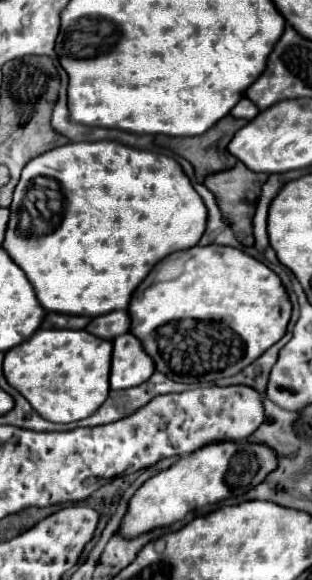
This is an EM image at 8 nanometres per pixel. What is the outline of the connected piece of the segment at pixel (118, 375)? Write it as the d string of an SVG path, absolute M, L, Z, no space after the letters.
M118 335L114 339L112 353L112 373L110 387L112 389L128 389L144 383L154 373L154 361L146 351L142 351L142 343L134 339L134 335Z

